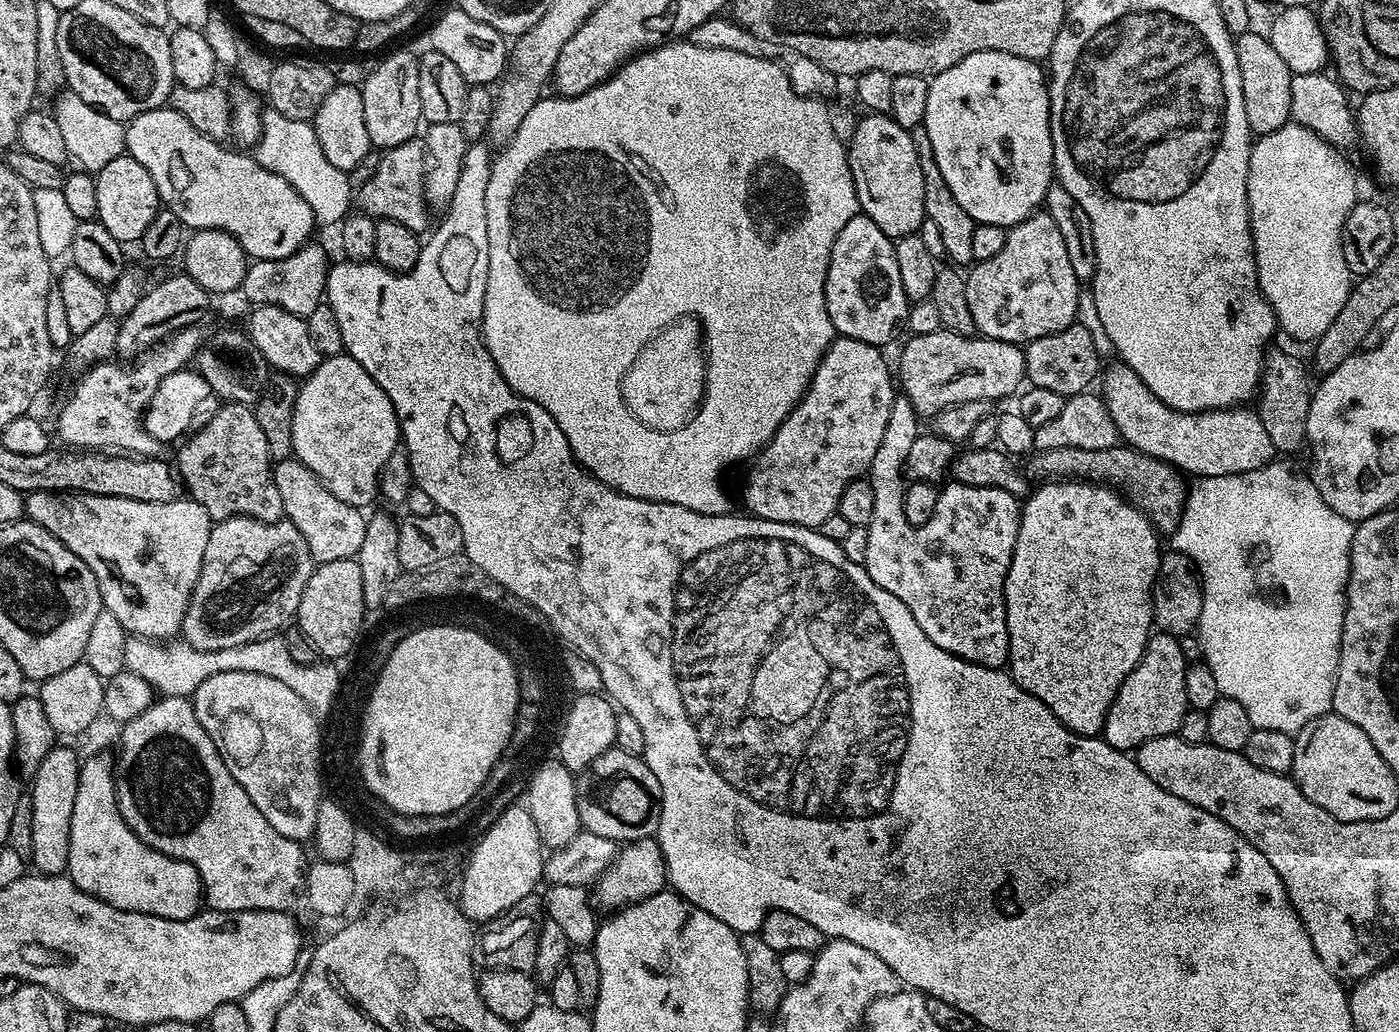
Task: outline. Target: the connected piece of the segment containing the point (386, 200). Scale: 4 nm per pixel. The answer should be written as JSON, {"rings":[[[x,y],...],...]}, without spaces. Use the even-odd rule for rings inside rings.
{"rings":[[[413,138],[402,142],[402,146],[387,149],[380,157],[374,178],[370,178],[370,182],[358,189],[359,211],[365,216],[402,222],[402,226],[417,234],[427,233],[430,205],[424,196],[425,171],[426,149],[423,139]]]}

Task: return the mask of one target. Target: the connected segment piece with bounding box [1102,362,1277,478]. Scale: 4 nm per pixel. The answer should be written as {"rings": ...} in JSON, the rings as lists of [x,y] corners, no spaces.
{"rings":[[[1123,362],[1103,369],[1102,395],[1110,418],[1114,418],[1119,439],[1129,448],[1163,460],[1192,478],[1229,476],[1264,468],[1277,455],[1266,426],[1251,407],[1212,408],[1208,412],[1179,412],[1162,402]]]}

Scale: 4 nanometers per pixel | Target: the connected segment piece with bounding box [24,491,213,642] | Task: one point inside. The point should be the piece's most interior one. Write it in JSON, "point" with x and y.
{"point":[146,573]}

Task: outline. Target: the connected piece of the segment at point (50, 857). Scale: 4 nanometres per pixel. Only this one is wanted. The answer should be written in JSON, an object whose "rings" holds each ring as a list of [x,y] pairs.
{"rings":[[[57,746],[42,758],[42,766],[38,766],[30,781],[32,798],[32,813],[34,814],[34,850],[32,851],[31,867],[42,876],[59,876],[67,873],[70,858],[70,814],[74,814],[74,798],[80,785],[81,761],[76,760],[76,752],[72,748]]]}

